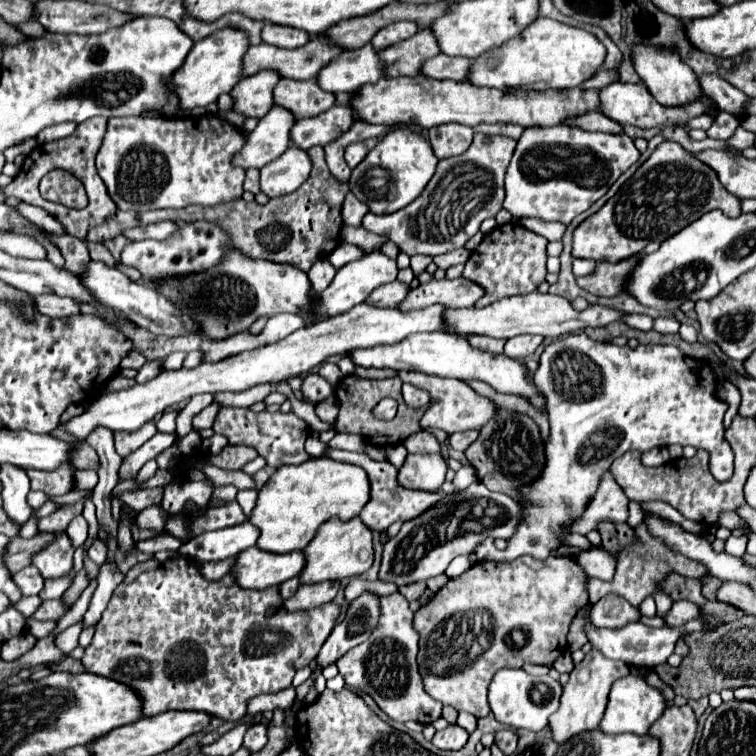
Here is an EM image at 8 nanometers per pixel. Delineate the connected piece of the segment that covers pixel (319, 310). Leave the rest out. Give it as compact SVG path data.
M369 252L369 254L361 256L359 260L345 264L343 268L337 270L333 282L321 292L321 304L317 304L317 308L313 308L313 320L311 322L325 320L329 316L347 312L349 308L365 302L367 296L375 288L379 288L379 286L383 286L387 282L393 282L395 278L397 278L397 264L395 264L395 260L391 260L389 256L385 256L381 252Z

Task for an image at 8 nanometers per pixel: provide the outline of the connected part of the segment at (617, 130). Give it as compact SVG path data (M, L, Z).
M589 112L587 116L577 116L573 120L567 120L567 124L591 130L591 132L609 132L609 134L621 134L623 126L617 124L615 120L603 116L601 112Z

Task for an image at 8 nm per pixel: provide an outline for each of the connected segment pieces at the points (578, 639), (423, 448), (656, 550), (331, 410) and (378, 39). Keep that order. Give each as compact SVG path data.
M588 604L586 607L579 610L571 622L567 636L567 650L571 653L581 649L583 645L588 642L584 631L583 614L585 614L585 610L590 610L590 608L591 605Z
M423 430L417 432L417 434L413 434L413 436L409 436L403 442L403 446L407 448L407 452L417 452L417 454L443 454L439 440L433 434L423 432Z
M639 524L635 528L635 534L637 534L637 542L629 548L625 548L619 556L619 562L617 562L617 574L613 578L613 582L601 582L599 578L587 578L585 580L585 588L589 592L589 602L595 604L599 598L607 596L609 592L615 592L619 596L623 596L625 600L629 600L633 606L639 606L641 600L645 596L653 596L655 602L657 602L657 616L665 616L669 612L669 596L661 594L655 584L659 580L663 580L669 572L677 572L681 576L689 576L689 578L701 578L705 576L705 568L701 568L701 564L695 564L693 560L681 556L681 554L675 554L671 552L661 540L649 536L645 524Z
M331 396L329 400L323 400L321 404L317 404L315 412L317 412L317 416L319 416L323 422L327 422L327 424L333 426L335 420L337 420L337 400L335 400L335 396Z
M405 20L405 22L395 22L395 24L389 24L389 26L381 28L381 30L373 36L371 44L373 44L377 50L385 50L385 48L389 48L389 46L393 46L393 44L399 44L399 42L411 38L417 30L419 30L419 28L417 28L417 24L413 24L413 22L407 22L407 20Z

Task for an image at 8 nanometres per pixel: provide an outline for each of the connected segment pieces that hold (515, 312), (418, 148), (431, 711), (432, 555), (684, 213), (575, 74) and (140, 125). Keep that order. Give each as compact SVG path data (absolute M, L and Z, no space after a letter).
M531 292L531 294L523 294L523 296L497 300L497 304L489 304L481 310L467 308L467 310L449 312L449 320L453 320L453 324L457 324L457 334L467 336L469 332L477 332L477 334L487 334L487 336L505 338L505 340L519 336L519 334L539 334L543 338L561 338L563 334L577 332L587 326L591 326L591 328L607 326L611 322L623 320L625 316L627 316L627 312L599 306L599 304L589 304L585 310L575 310L567 298L555 296L555 294L541 294L541 292Z
M395 126L379 144L351 170L349 190L357 200L365 202L373 214L391 214L411 204L429 184L437 168L437 156L431 150L429 140L411 130L409 126Z
M399 592L383 596L379 626L373 630L367 642L341 656L341 660L337 660L337 668L343 674L347 686L373 696L373 700L389 718L399 722L415 720L421 724L431 724L441 716L441 702L429 698L423 692L423 682L415 660L419 650L419 635L414 630L413 618L414 612L411 612L409 602Z
M479 480L457 494L447 494L417 518L407 520L399 534L385 544L379 580L405 586L443 574L453 558L471 554L485 538L507 540L517 526L519 514L521 508L513 498L501 492L491 492Z
M661 142L657 150L637 168L637 172L619 188L619 192L607 200L607 204L583 220L577 230L573 232L573 256L577 258L591 258L591 260L609 260L619 262L623 258L629 258L633 254L643 252L643 248L649 242L663 242L669 236L677 234L691 222L695 222L699 216L703 216L709 210L723 210L727 216L739 216L741 214L741 198L729 194L721 182L717 172L701 162L693 152L687 152L677 142Z
M537 18L529 28L525 28L523 38L509 40L501 48L481 54L471 68L469 82L477 86L509 90L509 88L529 88L529 90L549 90L549 88L573 88L587 82L605 62L605 46L587 30L567 26L551 18Z
M223 94L217 114L195 118L129 116L109 120L97 152L97 170L117 208L135 212L191 204L215 208L241 198L245 170L233 166L233 156L245 146L245 134L225 118L225 113L233 110L233 102L233 96Z

